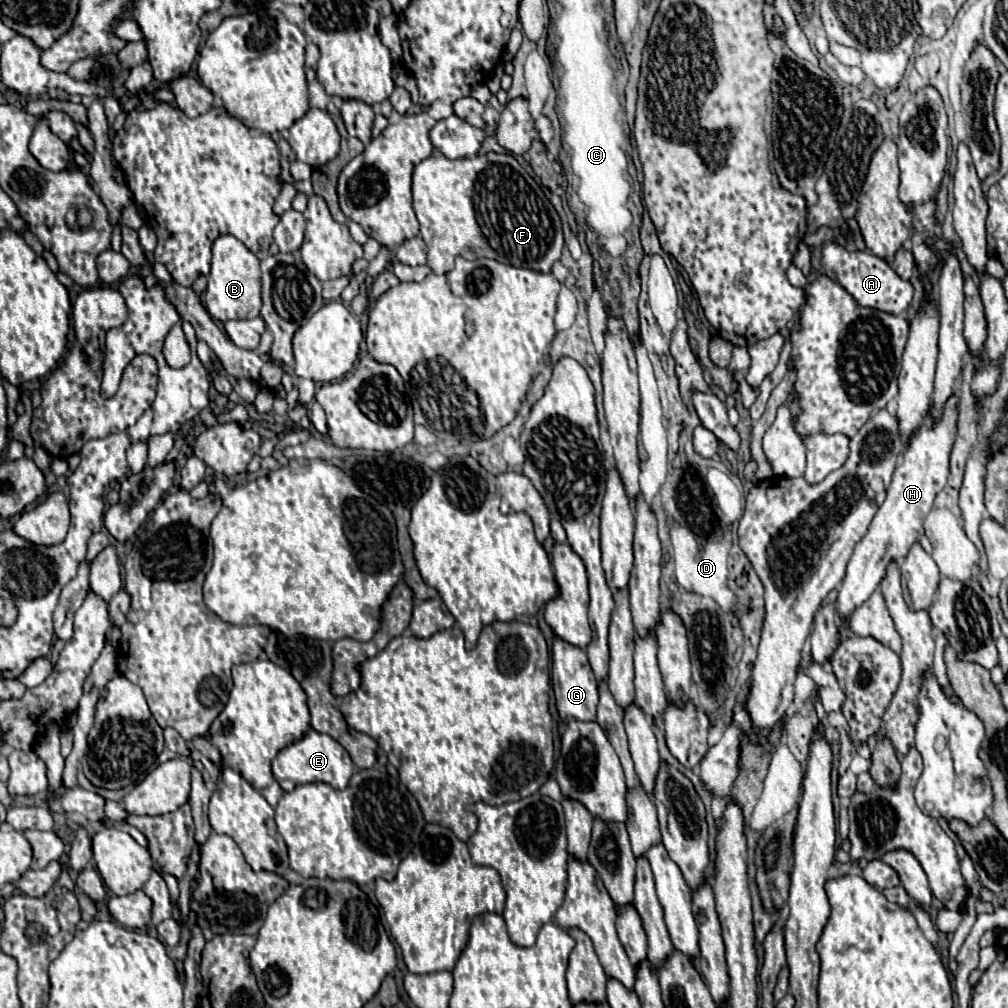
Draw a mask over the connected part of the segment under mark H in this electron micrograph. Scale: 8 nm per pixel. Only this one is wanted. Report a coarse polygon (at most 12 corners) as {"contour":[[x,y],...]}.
{"contour":[[957,398],[897,460],[837,596],[839,632],[919,540],[949,474]]}

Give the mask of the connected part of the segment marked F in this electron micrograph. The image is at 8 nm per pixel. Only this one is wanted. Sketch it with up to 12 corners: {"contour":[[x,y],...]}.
{"contour":[[511,154],[413,172],[427,266],[549,272],[557,210]]}

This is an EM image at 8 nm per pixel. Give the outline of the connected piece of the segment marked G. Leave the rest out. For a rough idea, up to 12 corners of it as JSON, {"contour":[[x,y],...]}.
{"contour":[[555,638],[561,720],[593,722],[599,694],[585,652]]}

